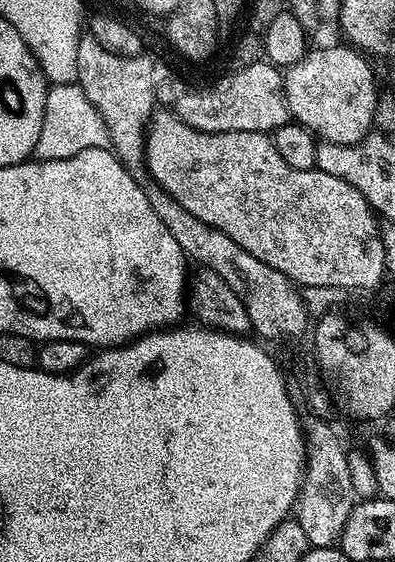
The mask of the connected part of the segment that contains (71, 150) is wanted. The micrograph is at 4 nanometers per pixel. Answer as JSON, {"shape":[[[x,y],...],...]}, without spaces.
{"shape":[[[67,82],[61,86],[49,85],[46,102],[40,115],[40,131],[38,144],[34,154],[41,162],[50,160],[66,160],[78,156],[78,152],[86,152],[90,148],[105,149],[109,145],[108,129],[98,116],[98,108],[86,100],[86,92],[76,82]]]}

